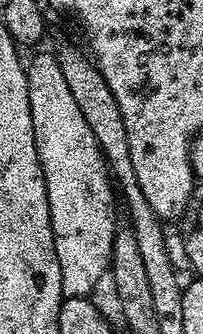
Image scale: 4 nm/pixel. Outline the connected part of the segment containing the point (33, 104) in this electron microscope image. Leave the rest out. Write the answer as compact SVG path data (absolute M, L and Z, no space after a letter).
M38 53L24 65L28 83L28 107L32 111L32 131L36 139L36 155L44 171L44 187L48 191L48 211L50 226L54 232L54 250L60 263L60 283L63 298L85 297L93 294L98 280L107 276L110 258L114 256L114 235L120 228L118 213L114 210L116 185L107 168L102 149L97 143L96 135L88 122L76 107L72 91L68 89L67 80L60 71L60 63L55 54Z

